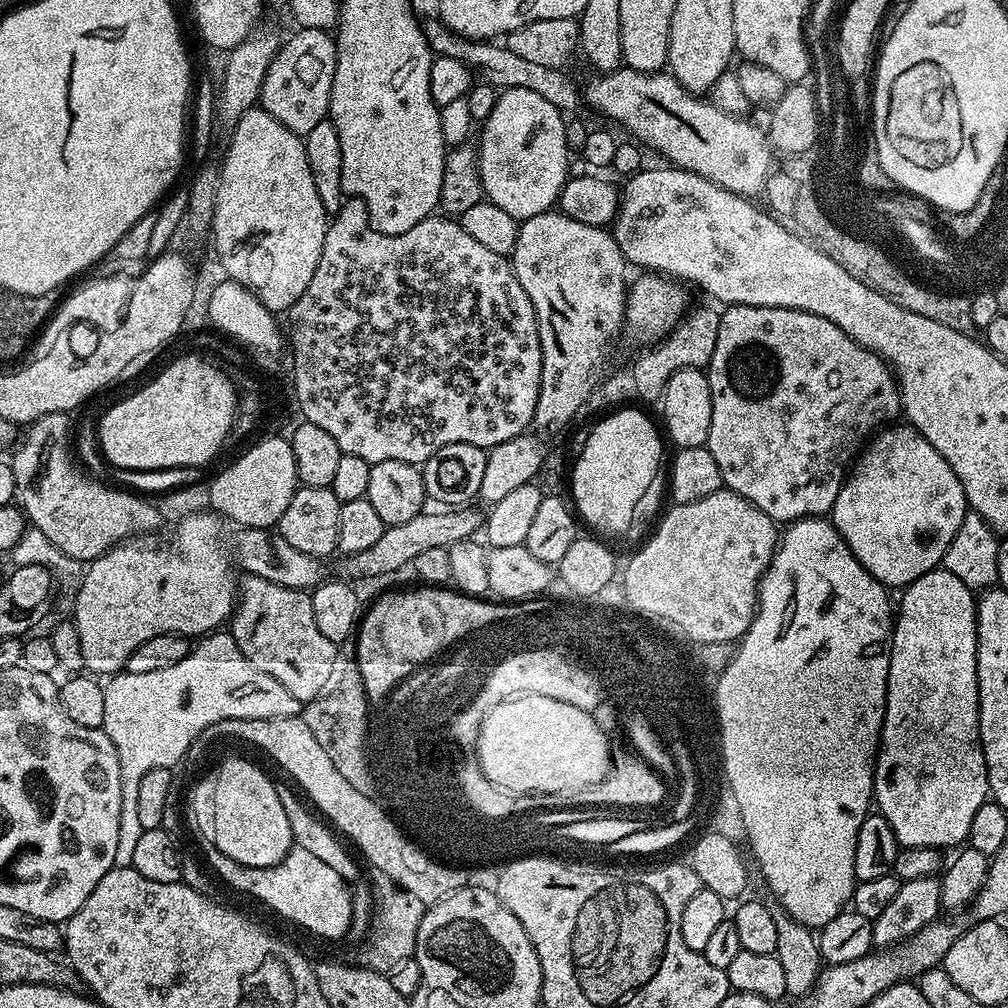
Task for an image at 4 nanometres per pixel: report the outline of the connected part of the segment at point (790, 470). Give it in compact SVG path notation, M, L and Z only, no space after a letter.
M745 304L725 307L720 312L718 343L714 345L714 354L708 363L706 375L710 382L710 394L712 395L710 434L706 447L710 450L710 454L714 454L714 462L718 462L723 487L729 492L736 492L742 498L746 498L754 506L758 506L758 510L762 510L770 519L777 522L805 520L807 516L827 517L838 498L840 487L846 479L846 473L849 471L854 457L861 451L862 445L877 429L895 421L892 419L896 415L899 417L902 412L900 390L895 375L881 356L860 344L855 344L842 329L834 326L834 322L793 308L746 306Z

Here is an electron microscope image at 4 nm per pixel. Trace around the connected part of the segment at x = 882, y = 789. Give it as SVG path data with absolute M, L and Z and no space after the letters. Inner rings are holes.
M944 567L931 568L922 578L918 578L903 589L904 596L898 600L898 611L894 616L892 629L892 649L890 650L890 670L888 671L888 693L884 707L884 726L880 729L880 747L876 750L876 778L874 781L874 804L879 815L890 822L894 838L901 848L938 848L947 850L955 844L963 845L970 834L970 822L978 814L978 806L989 799L988 775L984 744L980 740L980 703L978 702L978 638L976 637L977 597L973 589L966 586L950 570Z

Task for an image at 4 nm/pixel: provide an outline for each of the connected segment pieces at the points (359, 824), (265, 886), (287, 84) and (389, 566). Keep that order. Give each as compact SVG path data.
M303 715L269 720L225 720L222 731L236 740L245 740L246 743L261 748L286 775L296 779L295 787L337 833L360 841L364 851L375 860L374 864L379 864L380 868L392 873L395 884L410 890L410 894L414 894L414 898L418 898L425 906L437 904L442 898L469 887L467 867L456 867L436 858L431 860L432 856L423 847L415 848L411 844L412 840L405 835L400 824L392 828L392 824L381 816L383 807L373 800L364 800L360 793L353 792L340 779L324 752L317 747L318 738L310 734L310 726L306 726Z
M295 846L288 851L286 858L274 866L242 866L234 862L222 850L209 847L208 864L236 892L245 892L256 900L261 900L272 912L301 924L308 932L316 936L325 936L328 940L343 941L351 926L353 893L350 885L326 866L317 856Z
M300 28L279 45L261 84L259 107L265 108L294 135L305 137L328 116L336 65L335 39L323 28Z
M456 506L451 510L436 510L440 512L425 510L420 515L410 518L410 522L387 525L382 538L378 538L374 546L370 546L367 550L347 553L343 557L345 572L343 575L352 582L372 580L375 576L388 576L399 568L407 569L412 560L418 558L418 554L434 546L449 549L458 542L473 539L483 529L486 516L483 511L479 512L478 509L472 507L476 506Z

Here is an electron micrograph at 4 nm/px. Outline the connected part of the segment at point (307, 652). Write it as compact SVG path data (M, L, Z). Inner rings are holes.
M241 575L236 606L230 617L230 631L234 642L238 642L238 650L246 654L246 662L258 666L262 674L270 674L270 678L282 682L294 698L307 702L329 691L332 675L336 672L338 645L318 630L312 597L307 591L278 586L266 582L266 578Z

